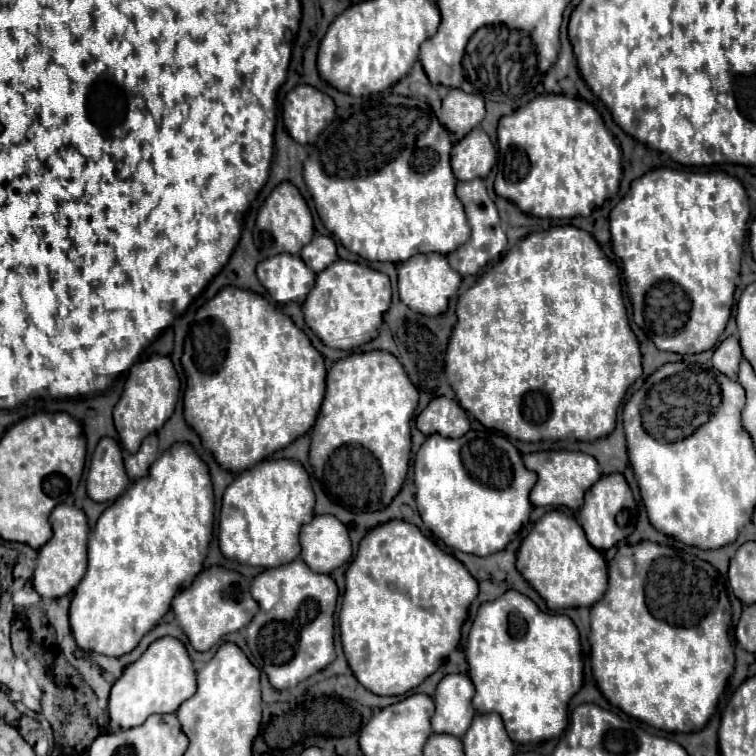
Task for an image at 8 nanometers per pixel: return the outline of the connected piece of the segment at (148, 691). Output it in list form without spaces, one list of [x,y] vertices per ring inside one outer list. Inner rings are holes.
[[[171,636],[159,638],[153,642],[147,652],[133,664],[125,668],[121,678],[111,688],[111,720],[121,728],[141,726],[151,714],[173,714],[177,708],[193,696],[195,686],[195,668],[185,650],[185,646]]]

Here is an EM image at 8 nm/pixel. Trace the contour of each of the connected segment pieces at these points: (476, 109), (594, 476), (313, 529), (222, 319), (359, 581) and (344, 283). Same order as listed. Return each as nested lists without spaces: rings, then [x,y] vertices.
[[[457,88],[449,90],[441,108],[441,124],[457,138],[465,138],[485,118],[485,104],[481,96],[469,96]]]
[[[567,450],[535,452],[523,456],[523,462],[527,470],[533,470],[537,474],[537,484],[531,492],[533,506],[565,506],[571,510],[579,510],[585,492],[601,478],[597,460],[583,452],[567,452]]]
[[[315,516],[309,524],[301,526],[301,558],[317,574],[331,574],[343,566],[353,550],[349,532],[335,516]]]
[[[227,286],[223,288],[213,300],[209,300],[205,306],[201,306],[195,314],[195,326],[191,330],[191,354],[189,354],[189,360],[183,360],[183,366],[185,366],[185,394],[183,394],[183,410],[185,410],[185,420],[187,424],[199,434],[201,442],[203,442],[203,448],[209,450],[215,458],[215,462],[229,470],[229,472],[241,472],[241,470],[247,470],[251,466],[255,466],[257,462],[273,456],[277,450],[289,446],[295,438],[307,434],[307,430],[313,426],[313,420],[319,412],[319,406],[321,406],[321,400],[325,395],[325,360],[323,356],[311,346],[309,338],[303,334],[303,330],[299,330],[293,320],[289,316],[285,316],[281,310],[273,308],[265,298],[261,298],[259,294],[255,292],[249,292],[249,290],[241,290],[241,288],[233,288],[233,286]]]
[[[389,520],[361,540],[359,552],[345,572],[345,594],[339,612],[339,632],[343,652],[355,678],[377,696],[399,696],[419,686],[431,676],[457,648],[461,626],[467,618],[469,604],[477,598],[477,582],[467,568],[445,554],[421,530],[405,520]]]
[[[335,260],[329,268],[325,268],[323,272],[317,274],[313,292],[309,292],[307,300],[303,302],[303,316],[305,316],[305,324],[313,330],[313,334],[325,346],[337,348],[337,350],[353,350],[377,336],[377,328],[383,324],[383,314],[389,308],[389,304],[391,304],[391,284],[385,274],[381,274],[365,264]]]

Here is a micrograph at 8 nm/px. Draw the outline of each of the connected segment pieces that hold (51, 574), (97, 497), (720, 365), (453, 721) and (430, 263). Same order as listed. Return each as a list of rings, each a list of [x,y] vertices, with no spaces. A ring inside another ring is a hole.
[[[59,504],[51,512],[53,538],[39,550],[37,568],[33,574],[33,588],[41,598],[61,598],[75,590],[87,570],[87,534],[89,524],[83,510],[67,504]]]
[[[101,438],[87,476],[87,494],[95,502],[113,502],[125,488],[129,478],[123,466],[123,452],[117,440]]]
[[[729,336],[725,338],[713,352],[713,368],[721,374],[725,374],[727,378],[735,380],[737,378],[737,368],[739,368],[739,362],[741,362],[741,346],[739,346],[739,340]]]
[[[467,674],[445,676],[435,692],[435,716],[431,718],[431,728],[435,734],[451,734],[461,738],[473,716],[475,708],[471,704],[473,682]]]
[[[417,254],[409,258],[407,262],[397,266],[399,270],[399,298],[403,304],[407,304],[413,312],[423,316],[439,316],[447,310],[449,298],[459,290],[461,276],[449,268],[443,254]]]

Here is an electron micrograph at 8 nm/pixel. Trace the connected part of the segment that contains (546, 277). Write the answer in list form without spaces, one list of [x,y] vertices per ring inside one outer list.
[[[555,226],[547,232],[529,234],[527,238],[517,242],[499,264],[495,264],[489,272],[485,272],[475,286],[471,286],[467,292],[459,296],[457,324],[453,328],[447,356],[445,356],[445,374],[449,378],[449,384],[461,408],[471,416],[475,416],[485,428],[505,432],[509,438],[517,438],[523,442],[543,442],[543,440],[557,442],[557,440],[573,440],[573,438],[579,442],[593,442],[597,438],[611,434],[615,430],[617,408],[627,388],[643,374],[639,342],[633,330],[629,328],[617,266],[603,254],[603,250],[599,248],[599,244],[589,232],[579,230],[575,226]]]

